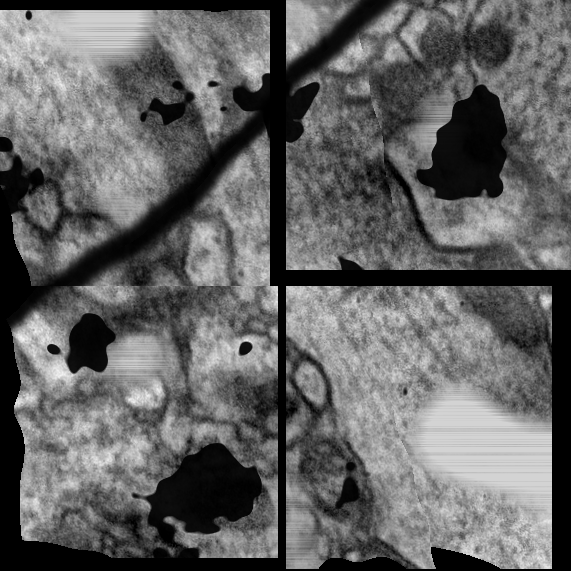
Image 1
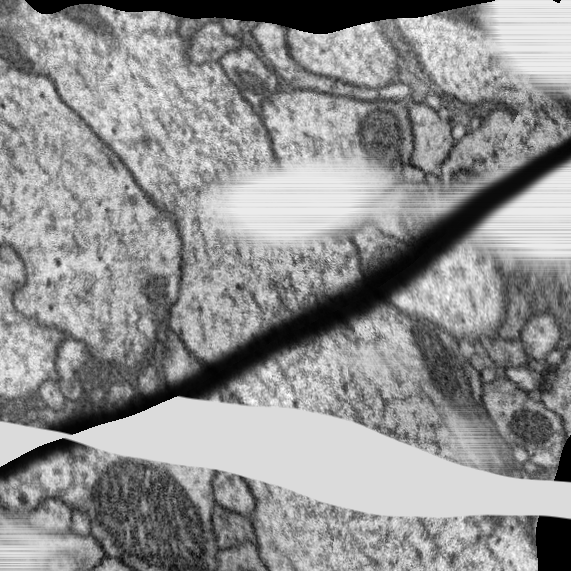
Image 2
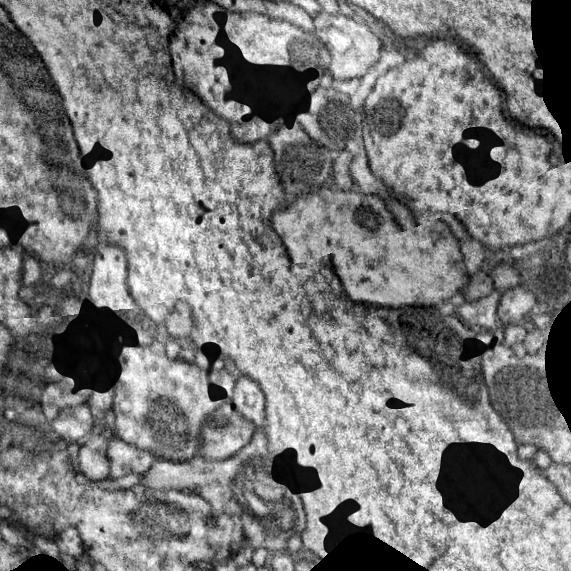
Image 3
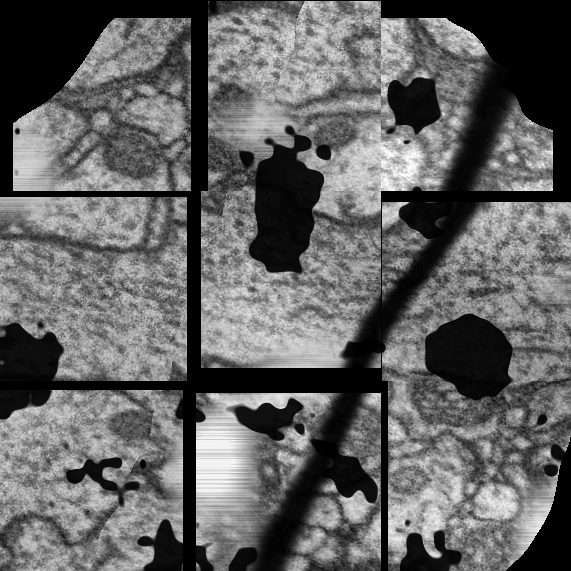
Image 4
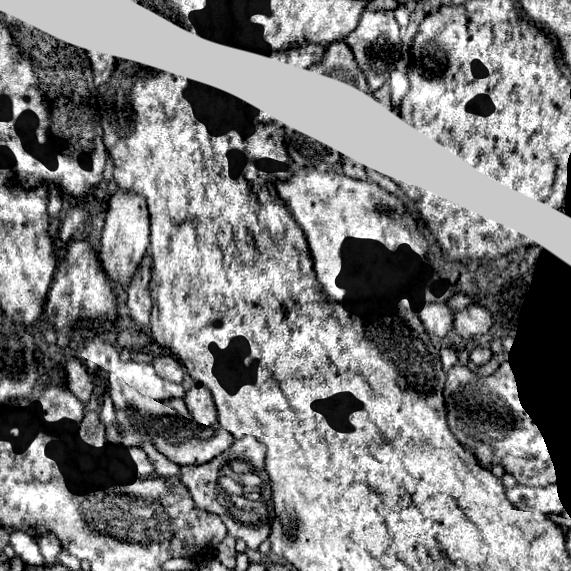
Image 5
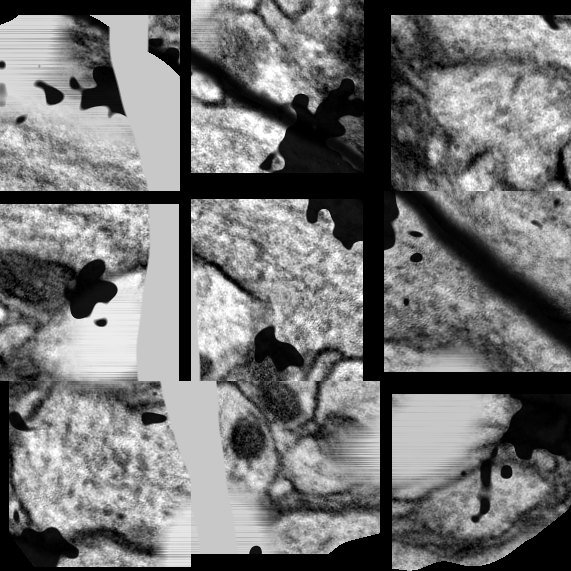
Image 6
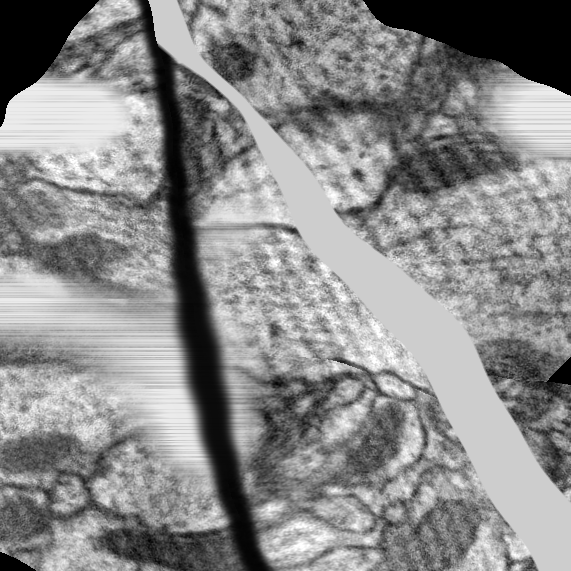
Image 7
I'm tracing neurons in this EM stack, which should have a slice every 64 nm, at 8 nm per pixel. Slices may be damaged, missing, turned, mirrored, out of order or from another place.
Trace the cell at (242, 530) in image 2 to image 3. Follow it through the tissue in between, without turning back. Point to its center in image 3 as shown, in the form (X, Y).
(226, 432)

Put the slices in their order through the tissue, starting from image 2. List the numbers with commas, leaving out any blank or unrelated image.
2, 4, 6, 3, 1, 5, 7

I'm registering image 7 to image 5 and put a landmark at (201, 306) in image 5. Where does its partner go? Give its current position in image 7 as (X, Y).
(252, 331)

